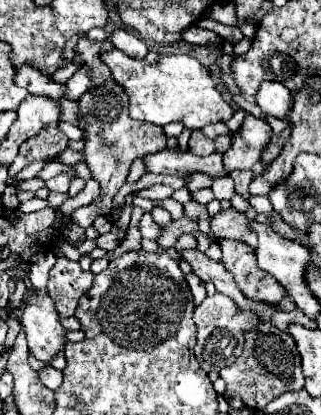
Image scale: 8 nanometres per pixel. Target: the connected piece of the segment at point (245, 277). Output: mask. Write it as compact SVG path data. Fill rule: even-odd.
M221 240L221 252L223 266L235 276L245 296L271 304L277 304L285 298L281 286L277 286L277 282L273 282L273 278L257 266L257 258L249 244L241 240Z

